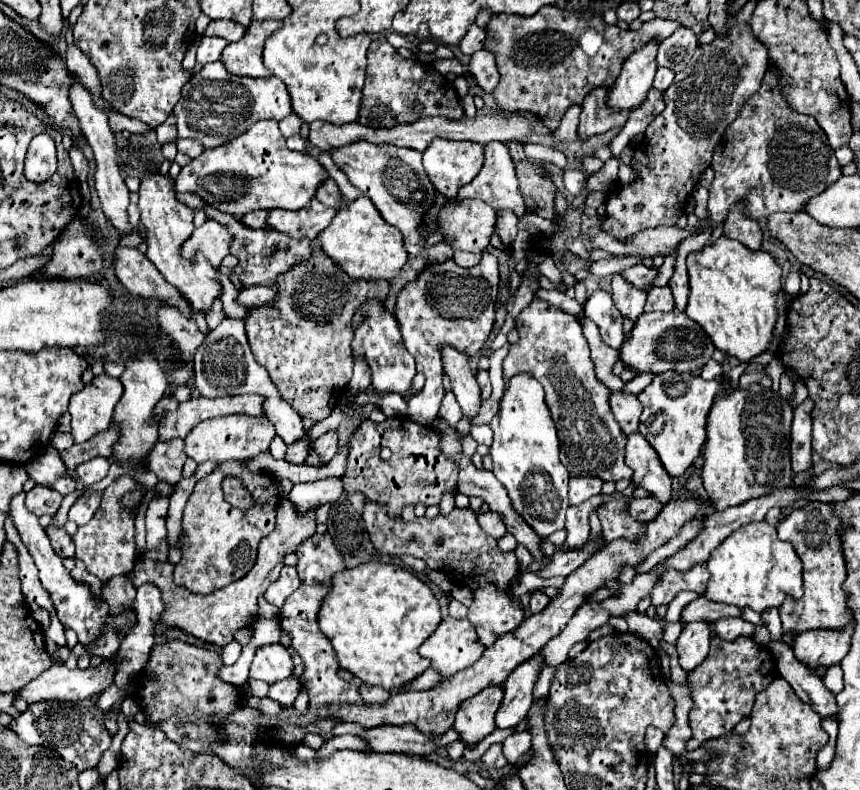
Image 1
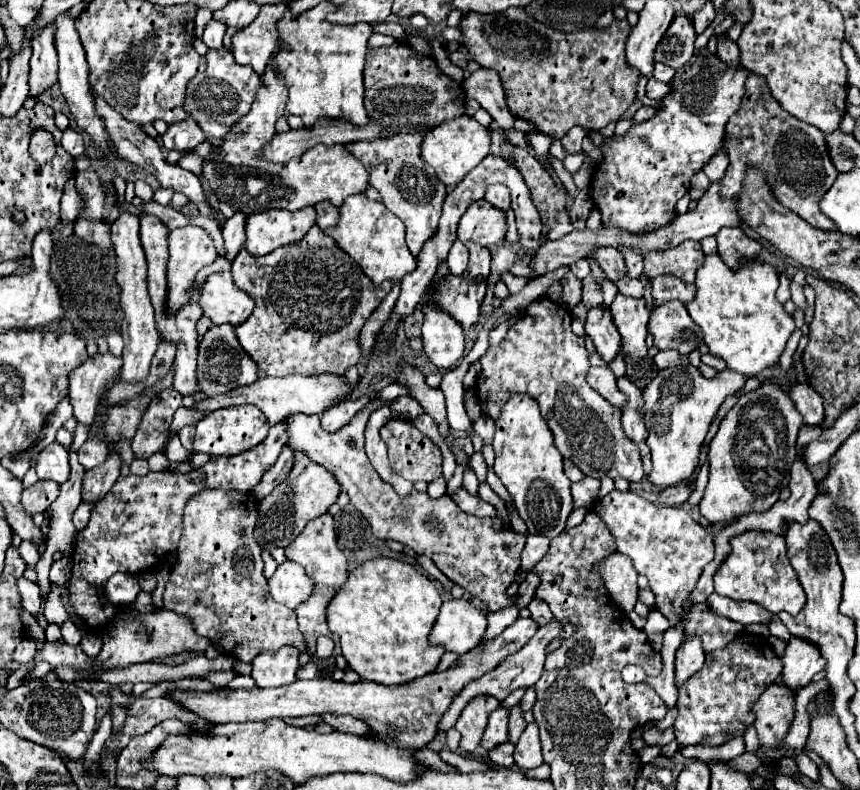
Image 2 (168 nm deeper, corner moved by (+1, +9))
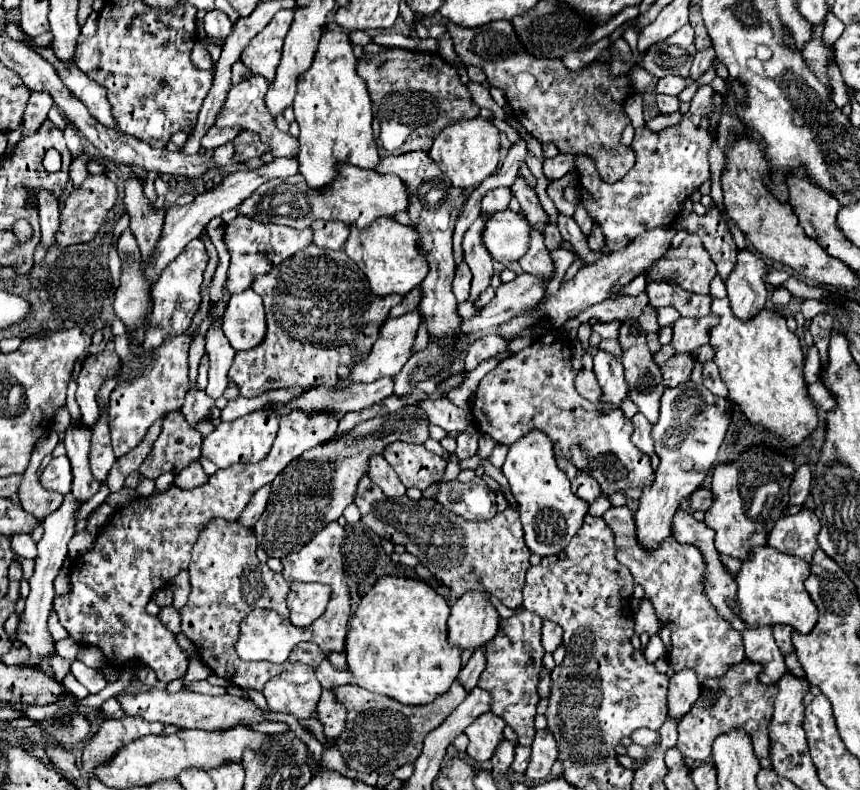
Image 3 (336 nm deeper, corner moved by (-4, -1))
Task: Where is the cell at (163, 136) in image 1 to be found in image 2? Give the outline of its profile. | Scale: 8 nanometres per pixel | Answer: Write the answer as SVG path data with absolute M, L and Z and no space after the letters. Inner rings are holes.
M187 118L183 122L171 124L161 140L163 140L163 148L167 150L189 152L201 142L205 142L207 134L201 128L197 128L197 122L193 122L193 118Z

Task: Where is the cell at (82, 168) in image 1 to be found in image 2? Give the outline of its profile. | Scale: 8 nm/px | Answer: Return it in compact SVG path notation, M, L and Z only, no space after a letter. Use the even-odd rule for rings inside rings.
M67 128L65 132L63 132L63 138L61 138L61 146L73 156L73 158L79 158L81 154L83 154L83 138L81 138L81 134L77 132L77 130L73 130L73 128Z

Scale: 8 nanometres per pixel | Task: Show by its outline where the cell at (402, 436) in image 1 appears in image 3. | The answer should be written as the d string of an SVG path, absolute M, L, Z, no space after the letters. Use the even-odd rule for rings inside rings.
M394 442L384 450L384 458L396 470L406 488L426 490L430 484L440 482L446 470L446 460L426 450L422 444Z

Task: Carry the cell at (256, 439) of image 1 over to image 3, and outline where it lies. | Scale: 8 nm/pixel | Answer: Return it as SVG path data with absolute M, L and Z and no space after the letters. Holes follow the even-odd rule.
M262 410L246 414L232 422L220 422L214 432L202 440L202 456L212 460L218 468L228 468L238 462L260 462L272 448L272 442L278 432L278 418L264 416Z

